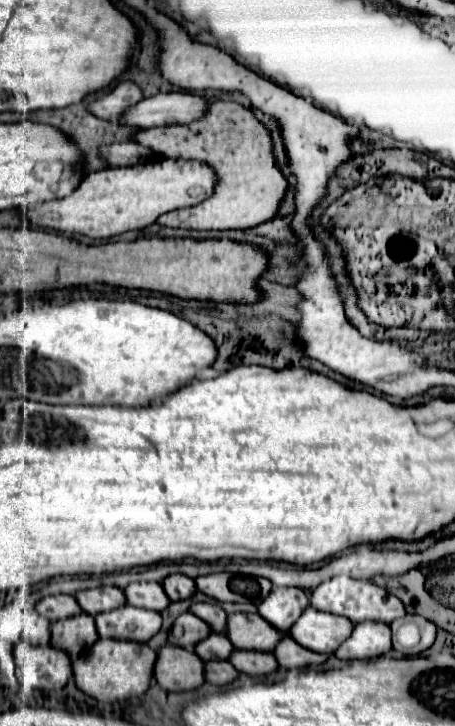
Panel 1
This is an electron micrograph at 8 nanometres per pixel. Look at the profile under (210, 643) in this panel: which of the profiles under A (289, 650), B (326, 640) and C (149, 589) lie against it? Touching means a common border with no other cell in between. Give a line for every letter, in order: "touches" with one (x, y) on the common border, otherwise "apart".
A: apart
B: apart
C: apart

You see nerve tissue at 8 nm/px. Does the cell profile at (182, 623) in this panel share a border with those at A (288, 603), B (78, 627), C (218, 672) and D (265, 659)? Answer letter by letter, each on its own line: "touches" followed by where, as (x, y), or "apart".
A: apart
B: apart
C: apart
D: apart

